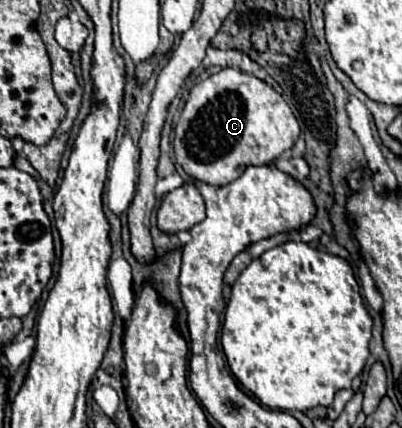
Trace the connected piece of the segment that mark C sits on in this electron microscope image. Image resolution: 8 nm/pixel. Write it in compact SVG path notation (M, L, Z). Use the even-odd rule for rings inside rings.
M222 69L190 89L174 137L174 153L182 169L208 185L232 183L246 165L268 165L290 149L300 127L280 93L240 69Z

